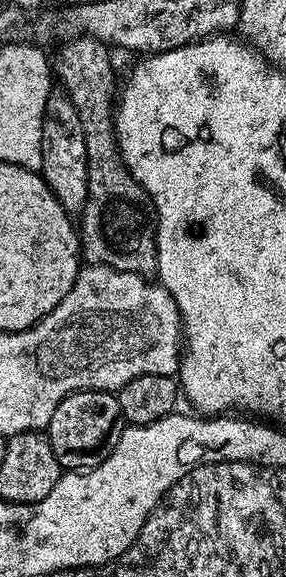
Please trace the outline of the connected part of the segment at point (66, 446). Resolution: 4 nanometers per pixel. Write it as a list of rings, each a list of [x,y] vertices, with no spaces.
[[[76,391],[59,405],[55,405],[55,413],[51,413],[51,421],[47,428],[49,444],[63,469],[79,471],[98,467],[115,449],[123,430],[123,420],[119,401],[111,391]]]

